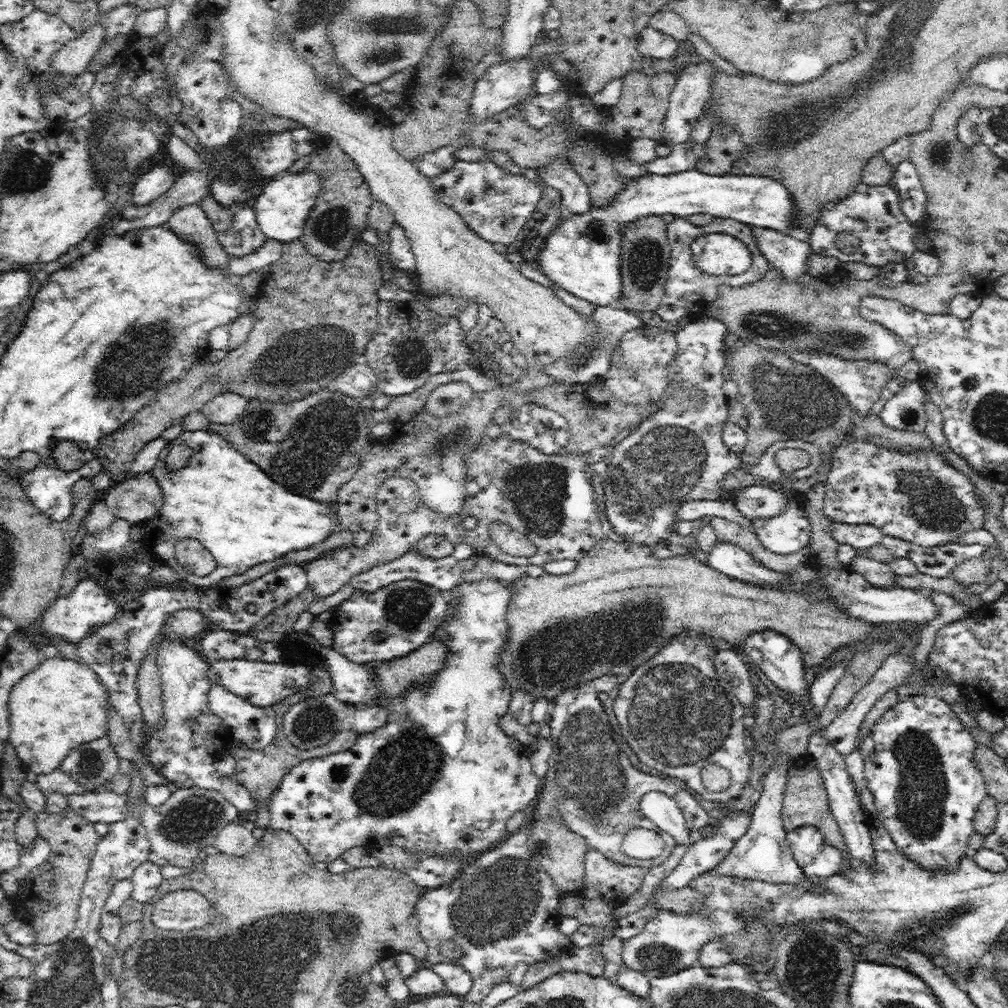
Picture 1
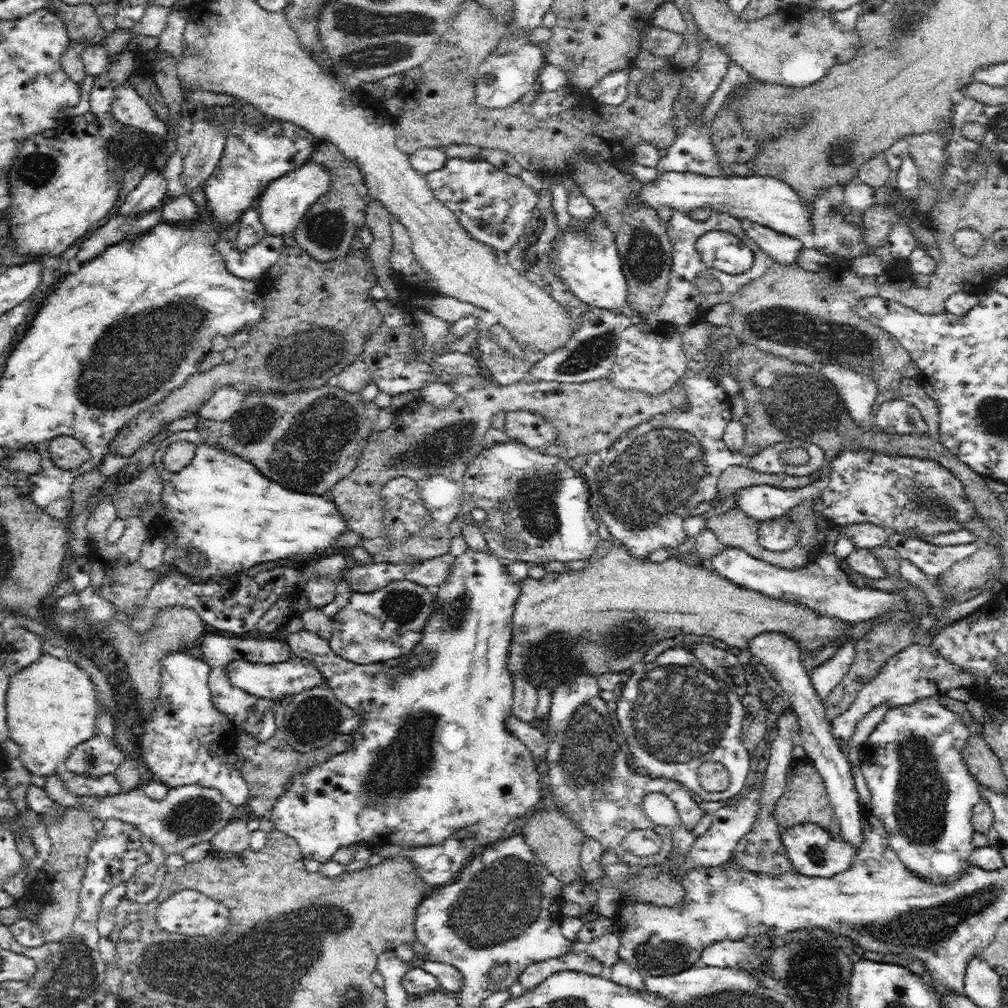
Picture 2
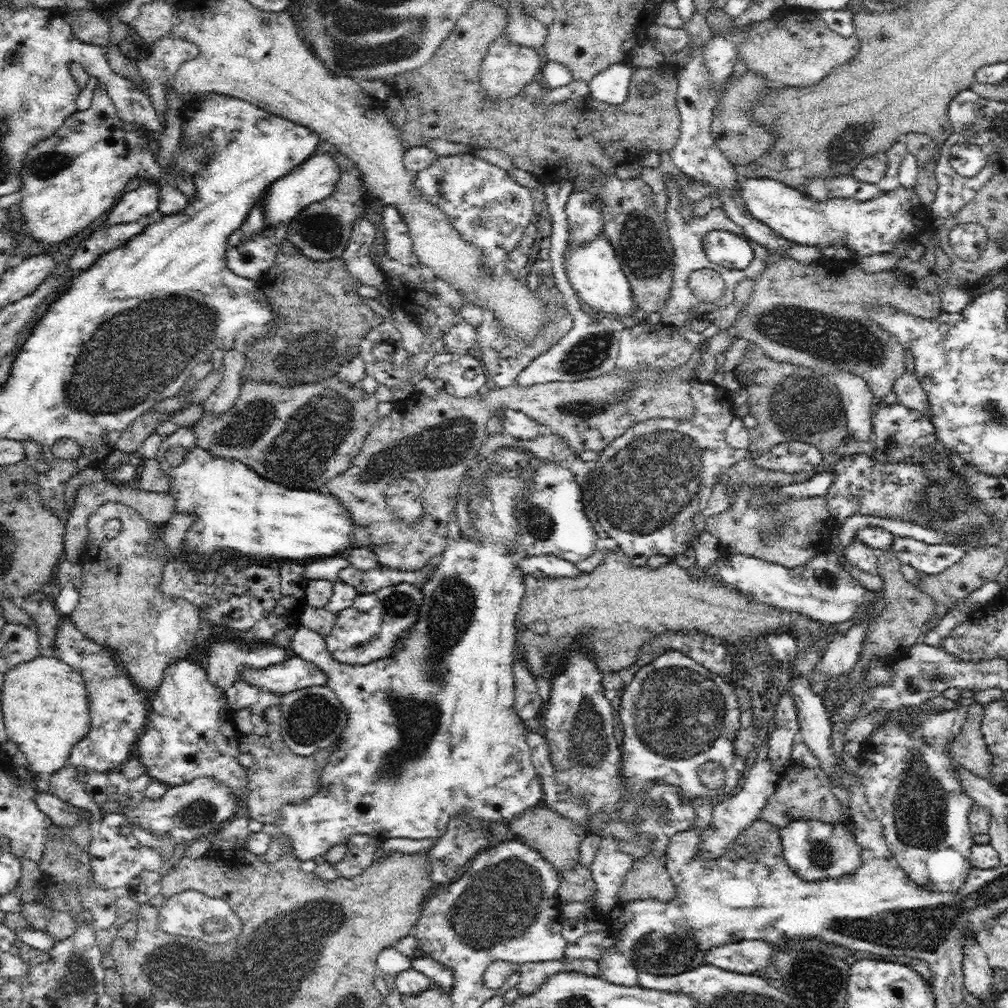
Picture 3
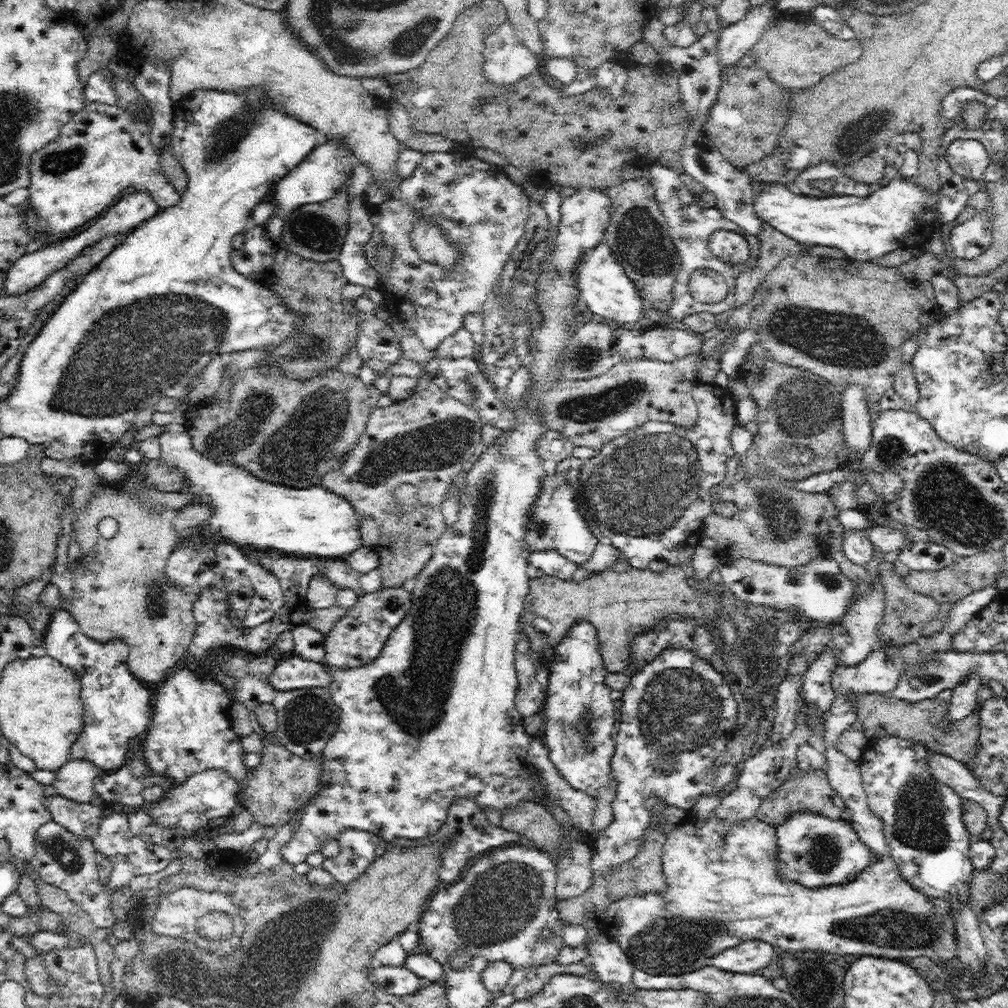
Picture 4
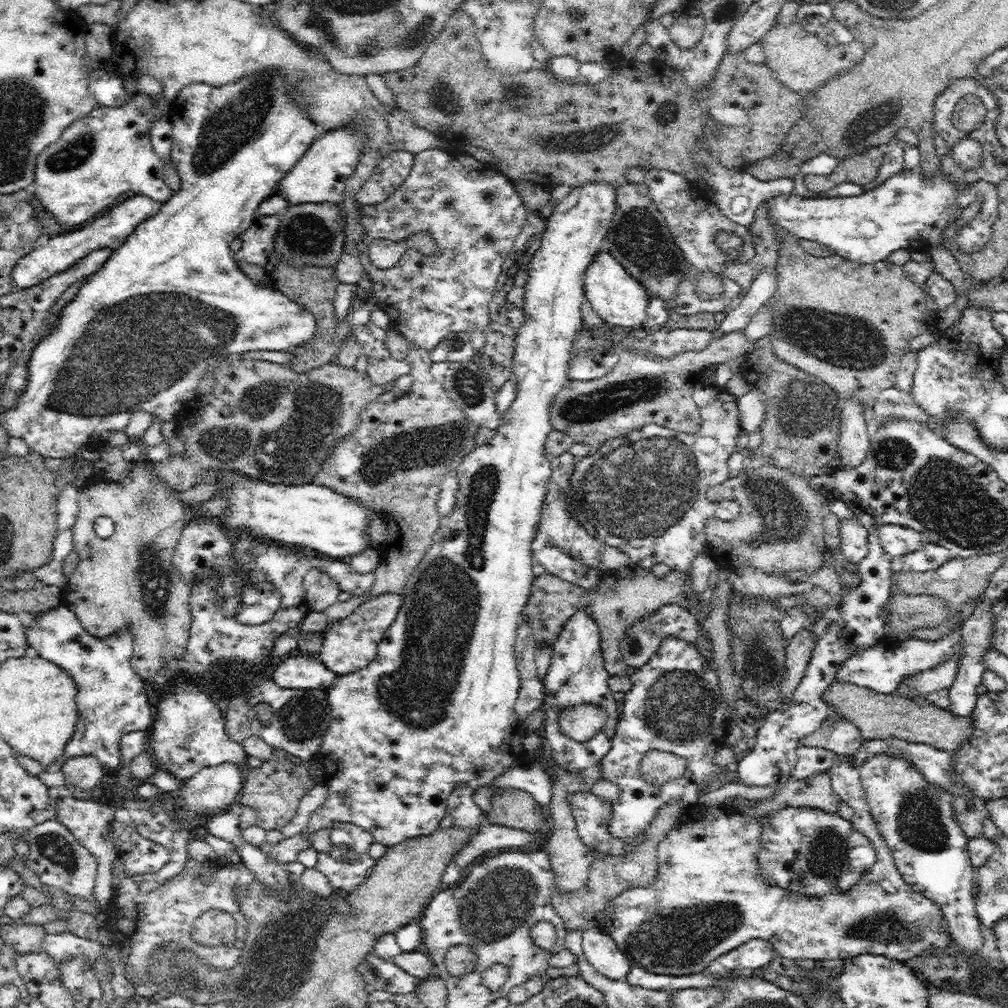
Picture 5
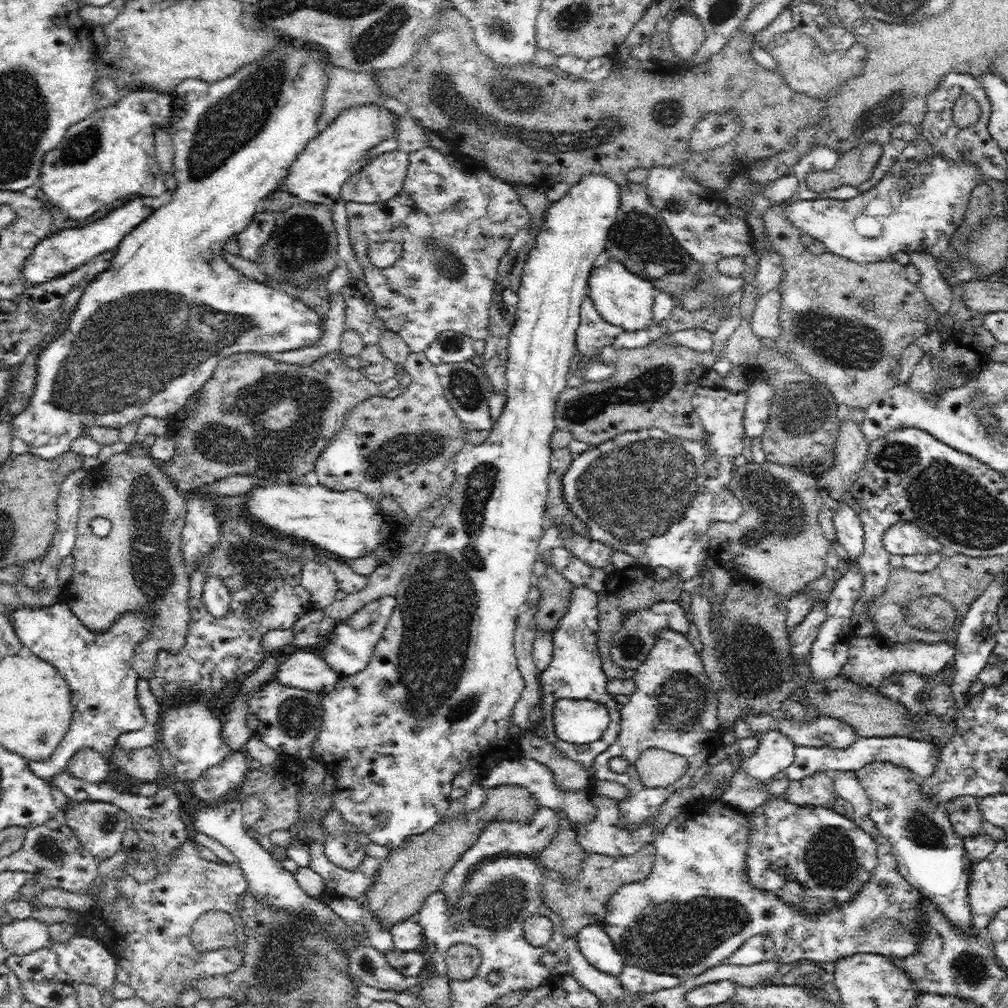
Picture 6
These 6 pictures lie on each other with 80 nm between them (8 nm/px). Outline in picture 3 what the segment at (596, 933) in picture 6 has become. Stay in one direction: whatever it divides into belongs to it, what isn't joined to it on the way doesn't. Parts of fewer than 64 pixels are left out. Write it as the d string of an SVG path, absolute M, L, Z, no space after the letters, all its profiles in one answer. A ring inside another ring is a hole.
M615 946L604 949L602 957L598 960L602 979L629 987L638 985L639 971L632 962Z

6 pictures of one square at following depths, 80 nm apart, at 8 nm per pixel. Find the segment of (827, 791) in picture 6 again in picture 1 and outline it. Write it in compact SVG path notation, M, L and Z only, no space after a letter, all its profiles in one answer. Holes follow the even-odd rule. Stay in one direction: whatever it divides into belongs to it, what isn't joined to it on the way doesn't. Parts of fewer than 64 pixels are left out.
M806 762L800 768L794 768L792 766L790 770L787 770L787 773L788 778L783 794L783 806L781 810L784 829L786 829L786 832L790 832L790 830L802 826L816 827L822 833L826 844L831 844L843 852L843 866L839 868L839 872L846 872L850 868L850 858L852 856L846 846L844 835L841 833L840 827L830 810L820 769L818 767L816 768L814 764Z

